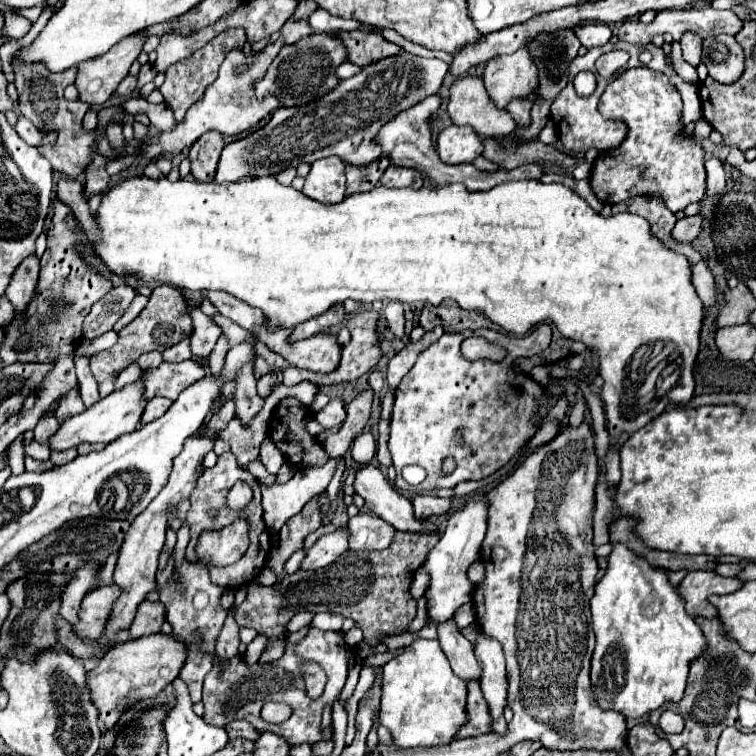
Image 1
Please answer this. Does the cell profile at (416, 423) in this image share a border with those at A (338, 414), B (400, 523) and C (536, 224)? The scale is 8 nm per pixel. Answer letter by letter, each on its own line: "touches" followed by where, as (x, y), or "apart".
A: apart
B: touches (399, 490)
C: touches (529, 330)

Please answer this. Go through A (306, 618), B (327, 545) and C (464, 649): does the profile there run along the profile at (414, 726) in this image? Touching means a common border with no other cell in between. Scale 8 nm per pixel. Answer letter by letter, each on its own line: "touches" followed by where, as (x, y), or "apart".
A: apart
B: apart
C: touches (449, 662)

